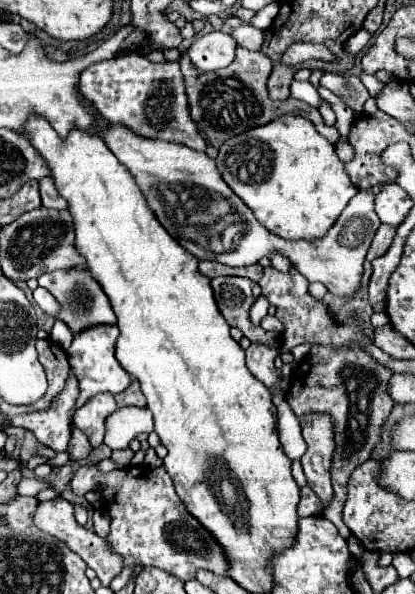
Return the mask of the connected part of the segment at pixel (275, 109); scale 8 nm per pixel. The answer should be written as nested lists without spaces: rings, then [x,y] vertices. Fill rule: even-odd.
[[[238,47],[236,59],[226,69],[218,69],[218,71],[210,71],[210,73],[198,73],[196,67],[192,65],[192,61],[190,61],[186,49],[180,53],[178,63],[180,63],[182,75],[186,79],[186,95],[188,95],[188,105],[190,105],[190,117],[198,125],[206,143],[216,147],[216,149],[228,137],[232,137],[236,133],[244,133],[250,127],[264,125],[264,123],[268,123],[268,121],[272,121],[280,115],[286,115],[286,113],[310,119],[316,125],[318,133],[324,135],[328,141],[332,141],[332,143],[340,141],[340,133],[338,133],[336,125],[326,125],[316,107],[312,107],[304,101],[298,101],[298,99],[272,101],[268,97],[266,81],[268,81],[268,75],[270,75],[272,61],[270,61],[270,57],[266,57],[260,51],[248,51],[244,47]]]

